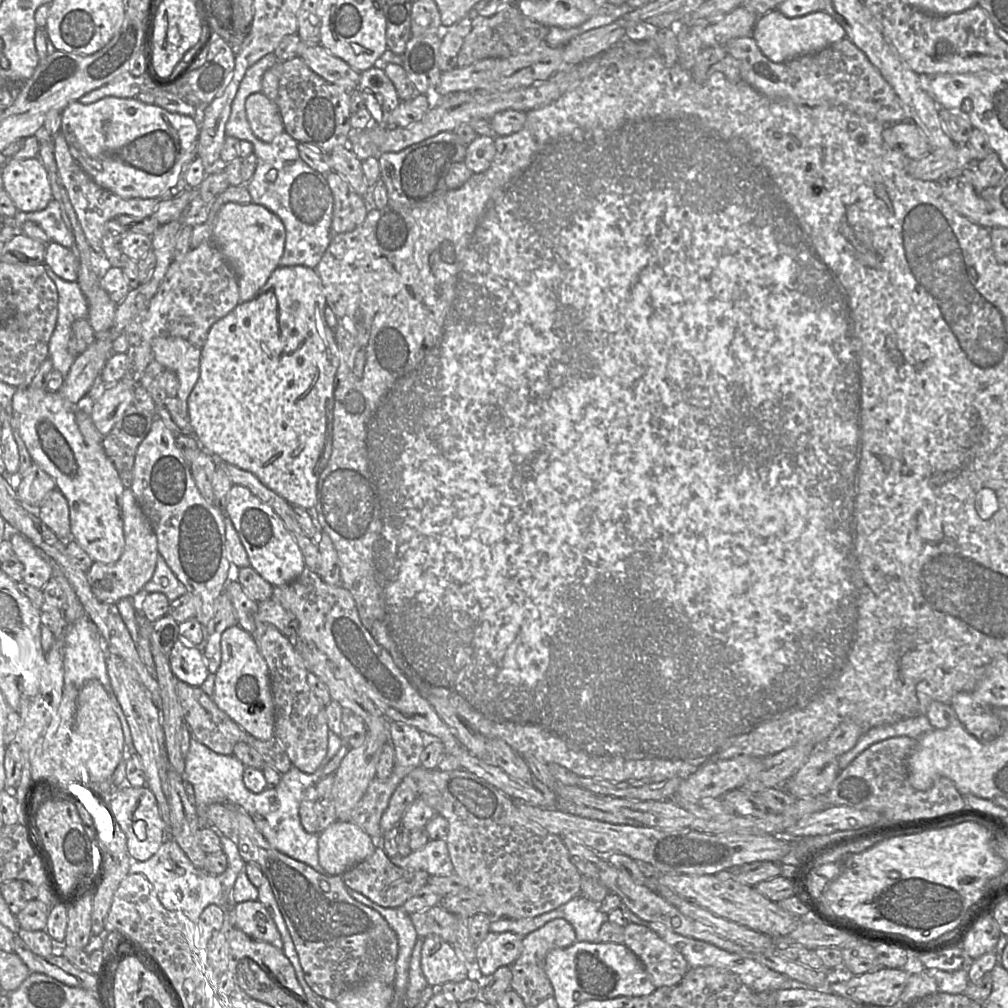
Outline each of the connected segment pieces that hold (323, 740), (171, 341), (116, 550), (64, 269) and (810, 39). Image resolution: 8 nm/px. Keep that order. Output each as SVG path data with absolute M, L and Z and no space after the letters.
M257 624L251 633L265 659L274 704L274 737L284 747L292 766L305 773L314 772L327 753L329 727L323 705L307 682L308 669L287 637L271 624Z
M159 337L159 338L155 338L152 341L152 351L153 351L155 361L161 364L165 369L173 371L176 374L179 381L179 388L176 397L179 398L181 403L185 403L185 409L187 411L187 415L189 418L187 403L188 403L189 395L191 394L200 376L201 349L193 346L191 343L189 343L188 341L180 337Z
M17 388L12 397L12 426L25 443L33 463L54 479L55 488L66 498L69 507L70 539L86 553L92 564L113 565L119 559L124 546L120 499L125 488L104 450L91 445L81 433L74 406L58 392Z
M49 242L46 245L43 264L50 267L60 278L75 282L78 278L79 259L76 253L67 247L56 242Z
M771 10L759 17L752 37L762 53L772 62L784 63L818 52L846 38L844 28L824 10L799 17L787 17L780 10Z

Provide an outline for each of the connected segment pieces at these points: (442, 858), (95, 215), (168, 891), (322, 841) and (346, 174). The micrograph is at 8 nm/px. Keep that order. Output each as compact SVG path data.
M430 839L423 847L411 851L407 856L397 854L391 860L396 866L424 870L430 876L443 877L454 873L445 839Z
M61 133L52 138L52 142L54 143L54 157L60 182L67 192L86 240L98 255L105 255L101 245L105 224L119 215L150 217L155 212L160 200L158 198L124 199L102 188L73 159L65 137Z
M220 836L220 851L226 856L227 868L218 875L208 875L194 867L181 847L173 840L165 840L147 860L133 862L129 873L143 874L153 886L159 901L168 910L180 910L192 921L197 922L202 911L209 905L231 906L232 890L247 863L241 858L235 838Z
M337 821L319 833L319 864L328 875L342 875L372 855L377 846L377 840L354 822Z
M337 146L330 152L330 167L363 197L368 205L368 212L375 208L373 190L363 174L362 161L347 146Z

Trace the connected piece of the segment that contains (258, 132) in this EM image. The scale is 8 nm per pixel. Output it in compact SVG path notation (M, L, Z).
M263 93L250 95L246 99L245 110L251 130L260 141L270 143L284 131L276 103L269 100Z

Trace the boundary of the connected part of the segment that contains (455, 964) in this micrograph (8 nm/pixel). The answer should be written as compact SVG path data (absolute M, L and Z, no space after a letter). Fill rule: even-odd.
M437 935L424 938L421 969L429 986L438 988L445 982L462 981L467 978L469 968L449 942Z

